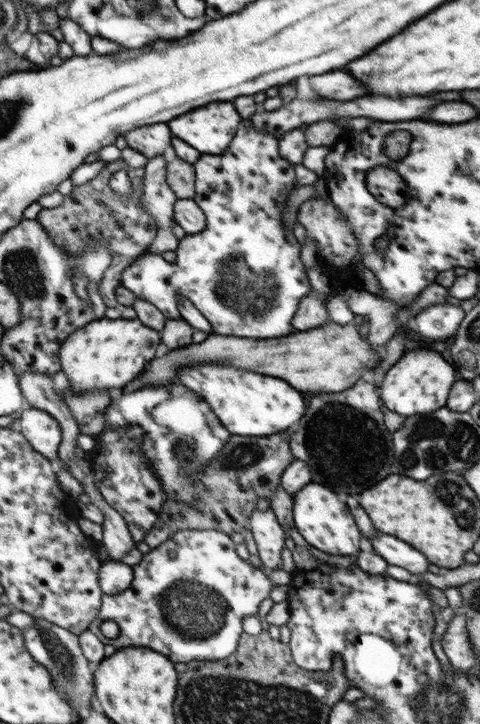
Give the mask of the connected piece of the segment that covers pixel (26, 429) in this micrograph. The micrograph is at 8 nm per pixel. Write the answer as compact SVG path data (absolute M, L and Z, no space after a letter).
M34 407L22 411L22 415L16 421L16 427L42 456L53 461L59 456L63 428L47 411Z

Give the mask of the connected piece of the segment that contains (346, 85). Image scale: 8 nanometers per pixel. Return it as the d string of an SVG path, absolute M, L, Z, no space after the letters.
M328 72L310 78L312 90L320 98L334 98L334 100L352 100L356 96L364 96L366 90L346 72Z

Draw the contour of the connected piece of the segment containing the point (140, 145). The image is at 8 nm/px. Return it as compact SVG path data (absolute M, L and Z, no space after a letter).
M156 123L125 133L123 138L129 149L142 153L148 159L168 155L174 145L174 138L167 123Z

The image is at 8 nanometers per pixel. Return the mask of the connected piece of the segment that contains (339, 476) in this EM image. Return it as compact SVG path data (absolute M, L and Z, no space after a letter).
M363 379L348 390L314 396L308 404L308 412L300 418L290 436L292 455L310 467L312 481L348 496L370 490L390 474L394 462L392 444L392 432L382 420L376 386Z

